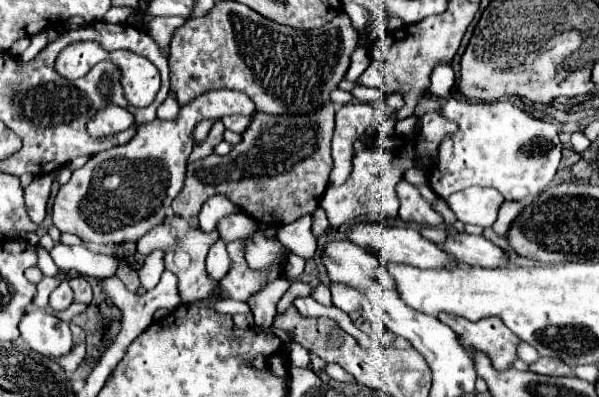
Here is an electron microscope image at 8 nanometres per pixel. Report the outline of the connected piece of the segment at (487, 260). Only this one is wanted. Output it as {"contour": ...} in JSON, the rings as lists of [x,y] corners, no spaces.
{"contour":[[[451,231],[449,239],[441,245],[441,249],[447,249],[449,255],[457,257],[457,261],[469,267],[487,267],[487,269],[509,267],[509,253],[487,241],[483,235]]]}

